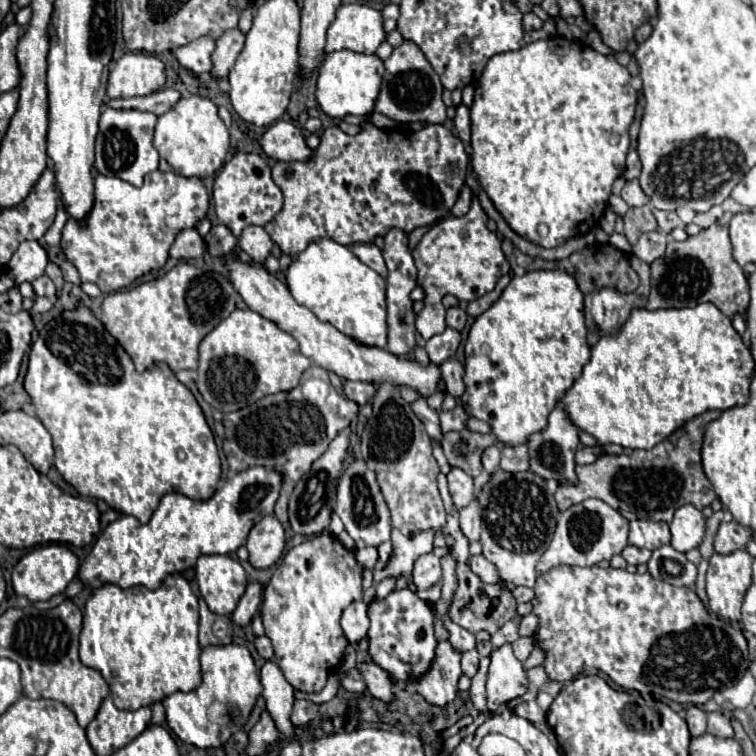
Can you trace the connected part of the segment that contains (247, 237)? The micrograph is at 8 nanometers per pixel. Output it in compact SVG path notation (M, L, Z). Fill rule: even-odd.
M247 226L239 238L239 248L243 252L247 252L253 262L263 264L265 258L271 254L273 248L273 240L271 236L265 232L263 226Z

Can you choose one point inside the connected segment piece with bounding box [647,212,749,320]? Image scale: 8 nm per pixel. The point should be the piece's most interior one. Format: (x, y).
(700, 269)

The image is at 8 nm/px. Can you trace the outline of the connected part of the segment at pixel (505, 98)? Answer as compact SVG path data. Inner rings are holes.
M563 36L525 44L517 52L503 52L503 54L491 56L491 60L487 62L481 74L479 84L475 86L475 100L471 106L471 146L473 146L471 166L477 172L481 188L489 194L495 208L501 212L501 216L519 236L543 248L555 248L555 246L561 246L571 236L587 234L589 230L595 228L595 212L597 212L597 222L599 222L601 214L605 212L607 198L611 196L611 186L625 170L625 156L629 150L629 124L633 122L635 108L637 108L637 92L633 90L629 80L631 80L629 70L621 66L611 54L603 56L595 52L591 46L575 44Z

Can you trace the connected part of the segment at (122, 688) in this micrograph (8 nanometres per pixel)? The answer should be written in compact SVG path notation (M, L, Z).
M169 574L163 584L155 590L149 590L145 586L133 586L133 588L119 588L117 584L103 584L101 588L97 588L93 592L93 596L87 600L83 609L83 628L81 628L81 636L79 636L79 660L93 668L93 670L99 670L103 674L103 678L109 682L111 686L111 698L115 702L115 706L119 710L135 710L135 708L143 708L143 706L151 706L155 702L161 702L163 698L167 698L169 694L173 692L191 692L195 690L199 684L201 684L201 670L199 670L199 654L201 654L201 648L199 648L199 642L197 642L197 626L199 626L199 600L197 596L193 594L191 590L191 584L187 582L187 578L183 578L181 574Z

